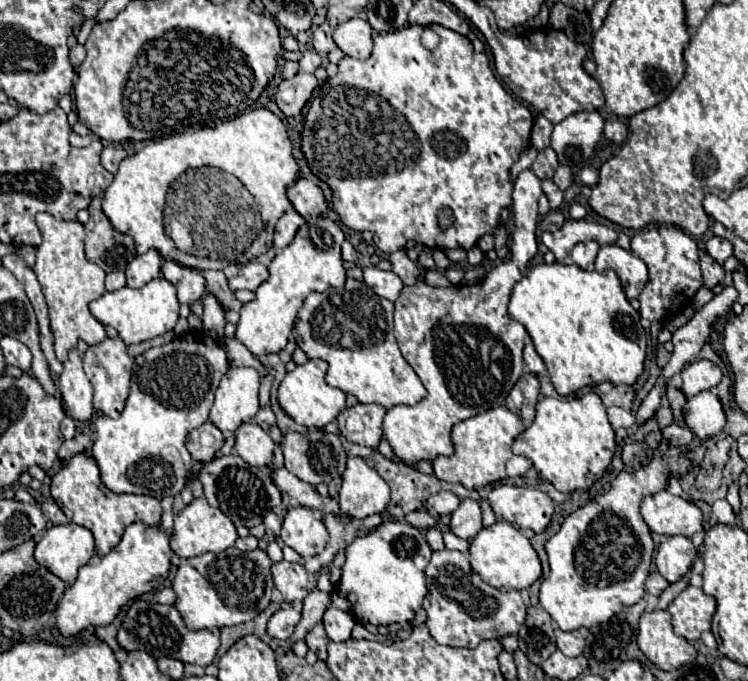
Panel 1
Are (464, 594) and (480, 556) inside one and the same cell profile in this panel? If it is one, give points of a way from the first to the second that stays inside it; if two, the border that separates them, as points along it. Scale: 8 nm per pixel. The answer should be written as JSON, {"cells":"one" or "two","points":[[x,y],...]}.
{"cells":"two","points":[[468,555],[472,569],[480,575],[484,583],[495,587],[498,591],[506,592],[513,591],[514,589],[520,591]]}

